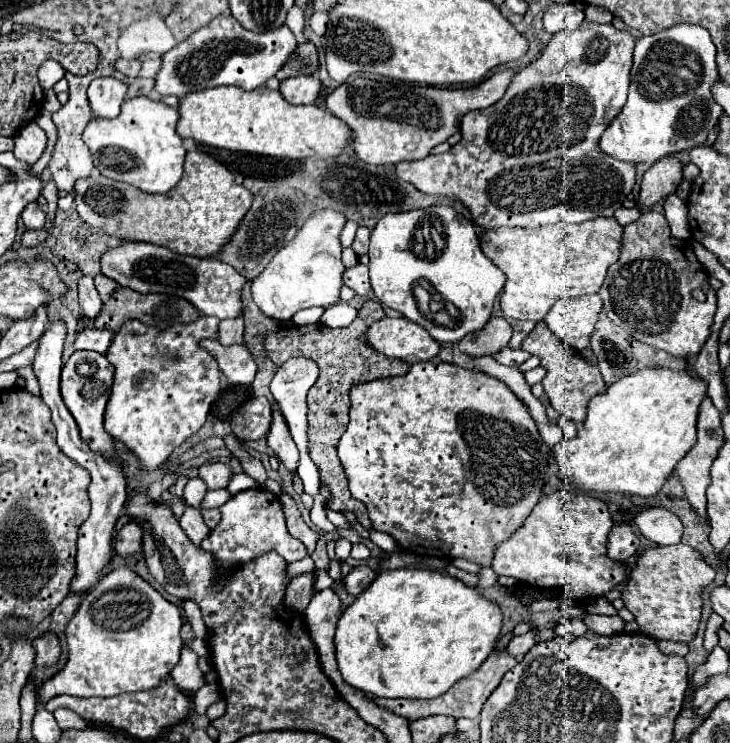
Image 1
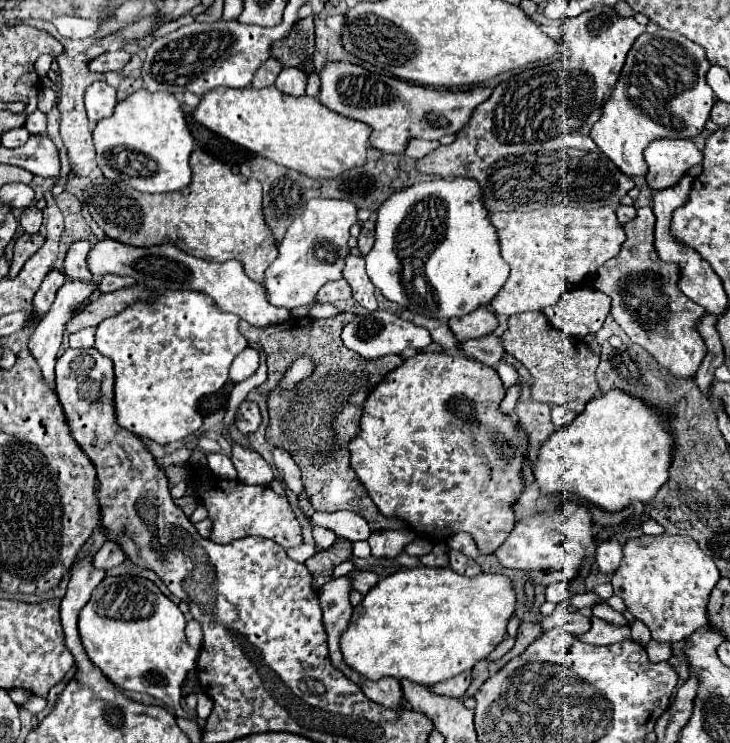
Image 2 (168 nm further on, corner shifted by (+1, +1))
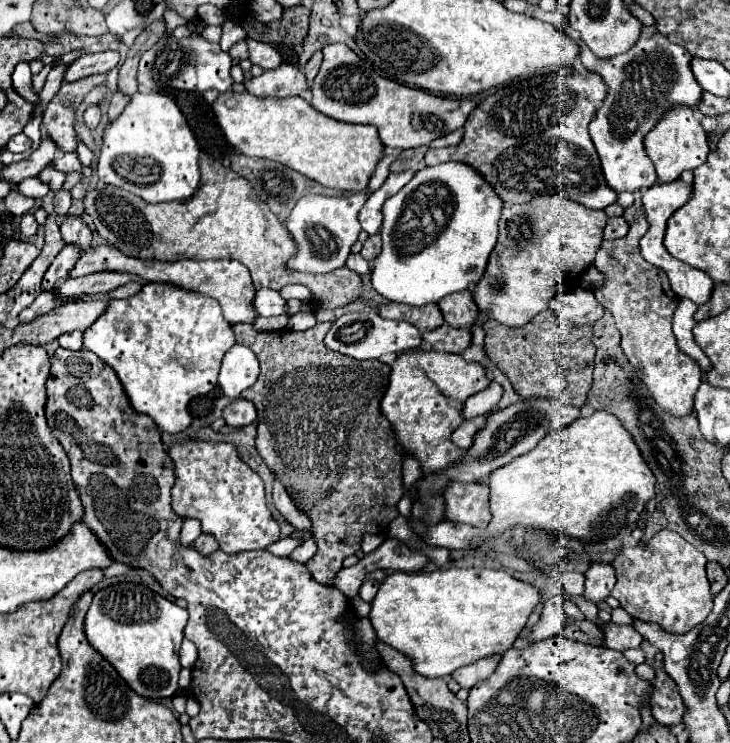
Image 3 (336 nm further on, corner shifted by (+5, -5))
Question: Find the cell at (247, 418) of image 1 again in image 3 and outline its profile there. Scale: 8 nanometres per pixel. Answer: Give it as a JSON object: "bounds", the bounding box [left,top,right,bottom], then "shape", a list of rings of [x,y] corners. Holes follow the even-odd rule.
{"bounds":[223,399,257,427],"shape":[[[235,399],[223,409],[223,419],[231,427],[245,427],[257,419],[257,411],[251,401]]]}

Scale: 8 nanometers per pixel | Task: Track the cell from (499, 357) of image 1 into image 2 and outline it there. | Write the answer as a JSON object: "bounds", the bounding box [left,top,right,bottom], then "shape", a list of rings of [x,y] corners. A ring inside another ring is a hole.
{"bounds":[459,335,507,365],"shape":[[[487,335],[487,337],[481,337],[481,339],[471,339],[471,341],[465,341],[459,345],[461,351],[467,355],[467,357],[473,357],[485,365],[497,365],[503,355],[507,353],[503,349],[503,343],[499,341],[499,337],[493,337],[493,335]]]}

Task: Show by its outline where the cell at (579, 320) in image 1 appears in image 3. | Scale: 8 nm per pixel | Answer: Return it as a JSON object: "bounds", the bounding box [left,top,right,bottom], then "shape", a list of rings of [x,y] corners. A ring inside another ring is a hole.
{"bounds":[551,289,603,325],"shape":[[[573,289],[551,299],[551,309],[563,319],[569,319],[577,325],[595,323],[603,315],[603,305],[595,299],[591,291]]]}

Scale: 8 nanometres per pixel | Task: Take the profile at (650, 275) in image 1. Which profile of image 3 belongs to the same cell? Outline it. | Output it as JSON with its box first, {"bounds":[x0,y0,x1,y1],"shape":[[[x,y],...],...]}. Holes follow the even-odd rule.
{"bounds":[595,217,703,417],"shape":[[[639,217],[625,237],[601,243],[595,267],[607,275],[607,283],[595,291],[595,297],[611,311],[621,333],[621,349],[655,403],[675,417],[687,417],[693,413],[693,397],[701,385],[703,373],[699,365],[677,347],[671,331],[671,319],[679,299],[671,291],[665,271],[659,271],[659,267],[641,257],[639,239],[647,233],[647,227],[647,219]]]}

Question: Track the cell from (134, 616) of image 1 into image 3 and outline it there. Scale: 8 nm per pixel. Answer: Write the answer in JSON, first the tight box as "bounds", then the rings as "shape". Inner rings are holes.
{"bounds":[85,583,187,701],"shape":[[[115,583],[95,593],[85,617],[85,633],[89,643],[117,669],[135,693],[157,701],[177,691],[181,671],[179,643],[187,619],[187,609],[159,593],[135,583]]]}

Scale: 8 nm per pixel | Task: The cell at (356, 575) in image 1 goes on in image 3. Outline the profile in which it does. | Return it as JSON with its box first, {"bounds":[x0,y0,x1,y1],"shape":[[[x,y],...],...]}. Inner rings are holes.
{"bounds":[359,581,379,603],"shape":[[[365,581],[365,583],[361,585],[359,597],[361,597],[363,601],[371,603],[371,601],[373,601],[373,597],[375,597],[375,593],[377,593],[377,589],[379,589],[379,583],[377,583],[377,581]]]}

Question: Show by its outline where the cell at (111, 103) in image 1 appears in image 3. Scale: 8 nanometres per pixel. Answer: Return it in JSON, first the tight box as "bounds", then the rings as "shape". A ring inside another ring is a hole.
{"bounds":[83,105,101,129],"shape":[[[99,105],[87,107],[83,119],[85,119],[85,125],[87,125],[89,129],[95,129],[95,127],[99,125],[99,119],[101,119],[101,109],[99,109]]]}

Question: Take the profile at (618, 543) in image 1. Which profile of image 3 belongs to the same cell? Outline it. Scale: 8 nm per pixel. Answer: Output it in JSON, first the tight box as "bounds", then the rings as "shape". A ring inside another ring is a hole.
{"bounds":[583,563,615,603],"shape":[[[593,563],[585,573],[583,597],[591,603],[605,601],[615,587],[615,571],[609,563]]]}

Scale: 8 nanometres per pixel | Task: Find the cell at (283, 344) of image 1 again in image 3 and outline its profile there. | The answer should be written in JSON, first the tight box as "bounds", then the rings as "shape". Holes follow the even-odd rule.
{"bounds":[233,323,403,585],"shape":[[[235,323],[233,325],[233,331],[235,331],[235,341],[239,345],[247,345],[259,359],[261,363],[261,373],[259,373],[259,379],[247,389],[243,391],[241,397],[253,401],[255,409],[257,409],[257,417],[259,417],[259,425],[257,425],[257,451],[259,455],[263,457],[263,461],[267,463],[267,467],[275,473],[275,477],[279,477],[279,481],[285,485],[287,493],[291,495],[293,503],[311,519],[313,523],[313,537],[315,537],[315,543],[317,543],[317,553],[305,563],[307,569],[311,571],[311,575],[319,581],[319,583],[327,583],[327,585],[333,585],[333,579],[335,575],[339,573],[339,569],[343,567],[343,559],[357,553],[361,549],[361,541],[363,541],[363,535],[367,533],[381,533],[389,527],[389,523],[399,515],[399,509],[397,509],[397,503],[399,499],[403,497],[403,479],[401,479],[401,463],[403,463],[403,447],[401,443],[395,439],[395,433],[393,433],[393,427],[391,427],[391,421],[389,419],[383,419],[383,413],[379,411],[379,401],[383,399],[385,395],[385,389],[387,389],[387,383],[389,383],[389,373],[391,373],[391,367],[381,363],[381,361],[357,361],[357,359],[351,359],[351,357],[345,357],[345,355],[339,355],[331,349],[327,349],[323,345],[323,337],[325,333],[329,331],[331,323],[317,323],[315,327],[307,329],[307,331],[289,331],[289,329],[281,329],[281,331],[257,331],[253,329],[251,325],[247,323]]]}

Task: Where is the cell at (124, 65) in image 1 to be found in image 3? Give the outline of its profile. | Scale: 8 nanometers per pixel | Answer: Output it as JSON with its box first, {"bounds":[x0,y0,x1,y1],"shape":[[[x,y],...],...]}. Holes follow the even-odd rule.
{"bounds":[63,51,119,83],"shape":[[[117,51],[87,53],[87,55],[81,55],[79,59],[75,59],[75,61],[67,67],[67,71],[65,71],[65,75],[63,75],[63,81],[71,83],[71,81],[83,79],[83,77],[89,77],[89,75],[109,73],[117,63],[119,63],[119,53],[117,53]]]}

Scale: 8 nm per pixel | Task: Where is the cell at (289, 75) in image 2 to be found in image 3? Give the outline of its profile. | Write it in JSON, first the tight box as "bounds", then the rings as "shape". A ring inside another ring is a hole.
{"bounds":[243,63,309,97],"shape":[[[281,63],[277,69],[263,71],[259,77],[247,75],[243,85],[255,97],[293,97],[309,87],[301,69],[291,63]]]}

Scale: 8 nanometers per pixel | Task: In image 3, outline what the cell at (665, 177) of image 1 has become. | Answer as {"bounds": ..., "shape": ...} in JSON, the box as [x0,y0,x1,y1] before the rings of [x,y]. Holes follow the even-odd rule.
{"bounds":[645,107,709,181],"shape":[[[671,107],[663,119],[653,127],[653,131],[645,137],[645,151],[647,157],[653,161],[659,181],[675,181],[679,175],[687,169],[695,169],[701,163],[705,163],[709,145],[707,145],[707,133],[703,131],[699,123],[699,115],[693,107]]]}

